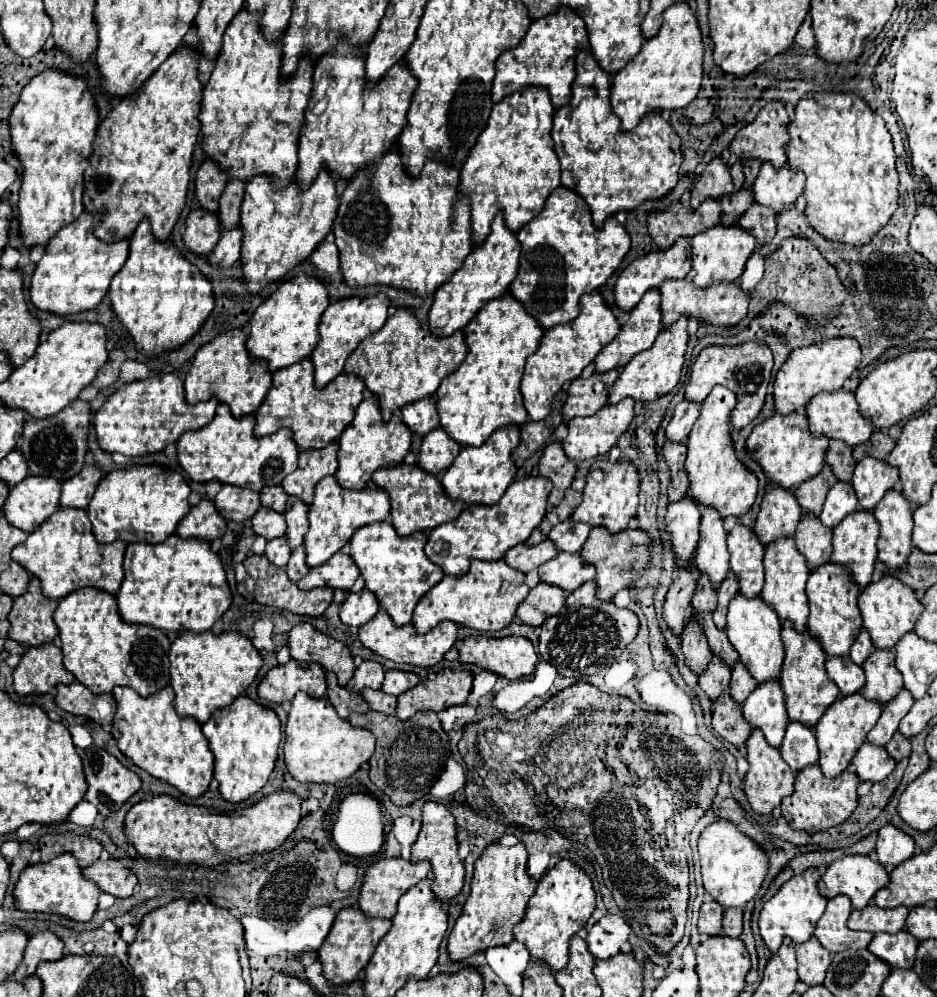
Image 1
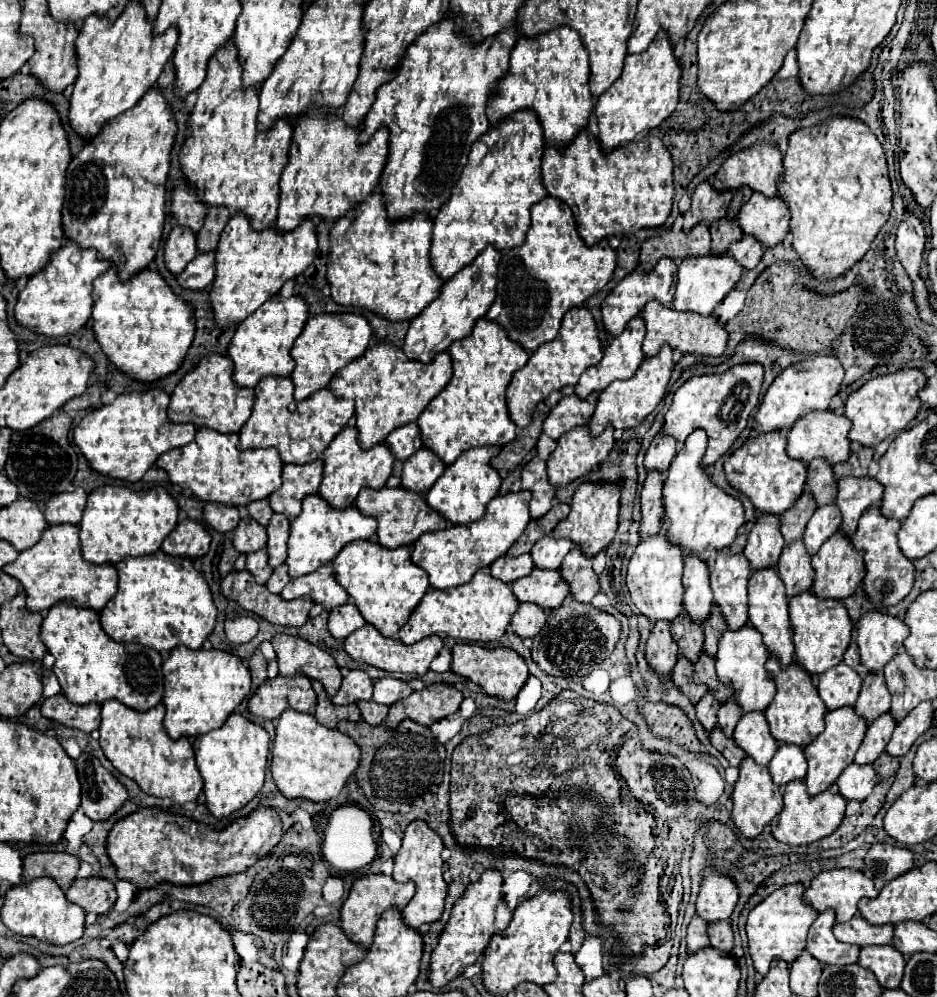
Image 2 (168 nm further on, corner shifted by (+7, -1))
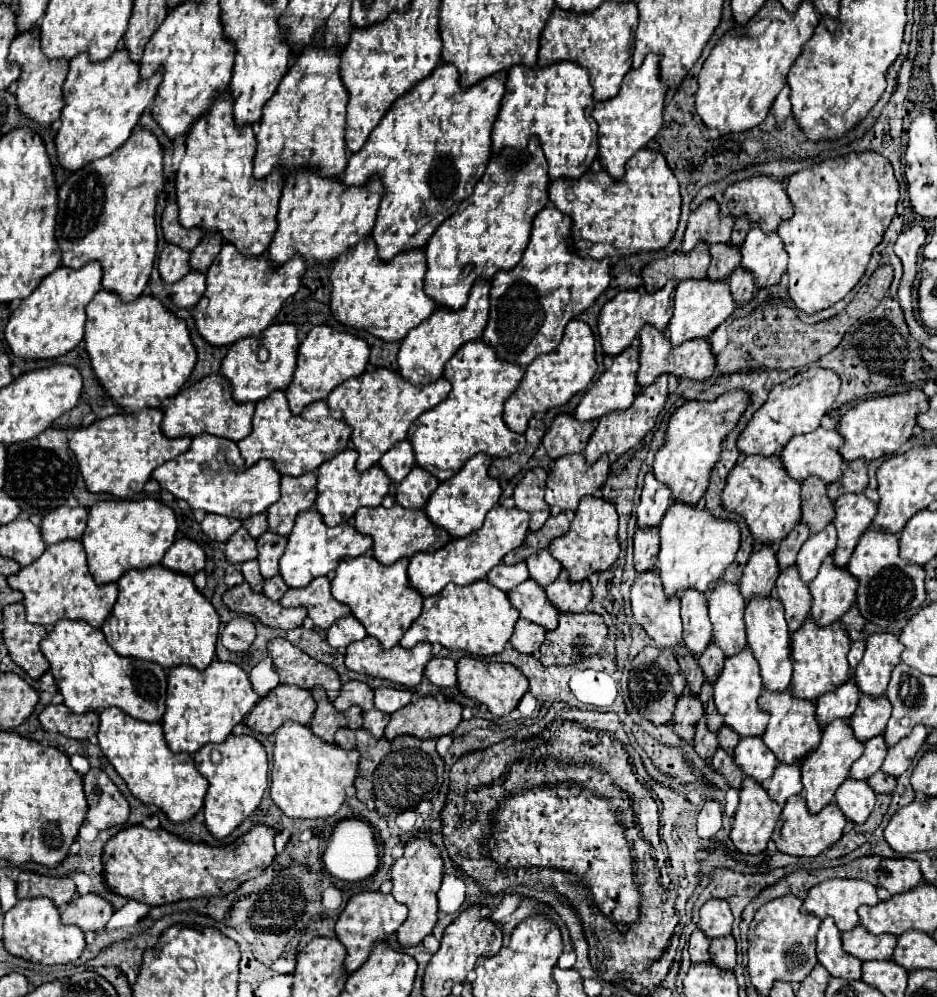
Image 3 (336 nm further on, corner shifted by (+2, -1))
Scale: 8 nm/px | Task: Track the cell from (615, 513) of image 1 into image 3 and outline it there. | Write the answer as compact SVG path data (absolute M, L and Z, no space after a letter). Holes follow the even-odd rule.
M595 497L581 499L567 535L553 539L553 543L549 545L549 553L569 573L571 583L585 581L591 573L601 573L601 571L607 571L609 567L613 567L613 563L617 561L617 557L621 553L621 547L617 541L617 519L619 517L617 517L613 503L609 503L605 499L595 499Z

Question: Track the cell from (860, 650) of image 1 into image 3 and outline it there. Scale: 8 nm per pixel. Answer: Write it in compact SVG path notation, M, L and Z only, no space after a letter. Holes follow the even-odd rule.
M853 641L853 643L851 643L849 655L847 655L851 669L855 669L855 667L857 667L857 663L859 663L859 661L861 661L861 657L863 657L863 651L865 651L865 641Z

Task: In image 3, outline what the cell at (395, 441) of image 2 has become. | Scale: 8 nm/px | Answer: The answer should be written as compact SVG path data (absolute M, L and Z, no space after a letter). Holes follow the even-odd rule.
M401 441L397 443L393 449L389 449L381 461L379 461L379 467L385 471L385 475L395 481L395 483L401 483L407 473L413 469L413 451L409 447L409 441Z

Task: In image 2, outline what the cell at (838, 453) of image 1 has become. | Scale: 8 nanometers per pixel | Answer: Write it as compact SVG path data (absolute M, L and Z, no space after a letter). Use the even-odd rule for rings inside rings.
M818 457L808 463L808 487L814 493L818 505L826 505L836 499L838 481L834 477L832 465L826 459Z

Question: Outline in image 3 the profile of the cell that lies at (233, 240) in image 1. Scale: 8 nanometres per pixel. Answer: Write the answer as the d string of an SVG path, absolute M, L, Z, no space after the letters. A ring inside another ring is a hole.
M189 271L189 275L185 275L183 279L179 279L169 287L173 305L181 309L191 309L197 303L197 299L201 299L203 291L205 291L205 275L199 271Z

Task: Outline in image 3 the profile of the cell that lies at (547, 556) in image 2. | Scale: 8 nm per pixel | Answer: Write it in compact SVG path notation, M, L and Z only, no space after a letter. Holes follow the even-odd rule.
M547 549L533 553L529 559L525 559L525 565L529 569L529 577L541 587L547 587L549 583L553 583L561 573L561 563L557 563Z

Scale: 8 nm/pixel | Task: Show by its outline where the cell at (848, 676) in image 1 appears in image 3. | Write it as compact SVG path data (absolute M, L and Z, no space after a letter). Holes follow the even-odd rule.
M849 679L843 683L837 691L831 691L829 695L823 695L817 699L817 723L819 727L827 727L835 719L849 719L853 711L857 709L857 699L861 693L857 691L855 679Z

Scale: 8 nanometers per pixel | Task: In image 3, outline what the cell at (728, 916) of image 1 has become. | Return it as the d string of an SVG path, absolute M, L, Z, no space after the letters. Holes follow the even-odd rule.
M727 935L725 939L713 939L709 945L709 953L711 953L711 963L717 965L719 969L727 969L733 971L735 967L735 939L733 935Z

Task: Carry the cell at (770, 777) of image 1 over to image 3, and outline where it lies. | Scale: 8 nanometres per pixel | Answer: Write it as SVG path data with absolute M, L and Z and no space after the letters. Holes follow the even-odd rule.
M743 779L739 793L741 801L733 815L729 837L735 849L745 855L763 853L783 807L773 803L767 791L759 783L753 783L753 779Z

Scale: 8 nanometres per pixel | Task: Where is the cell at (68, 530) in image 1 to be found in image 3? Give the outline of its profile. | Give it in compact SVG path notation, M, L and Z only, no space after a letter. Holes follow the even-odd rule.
M67 541L47 547L45 553L35 563L23 567L17 575L11 575L7 583L11 589L23 593L27 621L45 627L53 627L53 623L61 619L77 619L77 621L87 621L95 629L101 629L103 621L109 617L117 601L115 583L97 585L93 575L89 575L81 541Z

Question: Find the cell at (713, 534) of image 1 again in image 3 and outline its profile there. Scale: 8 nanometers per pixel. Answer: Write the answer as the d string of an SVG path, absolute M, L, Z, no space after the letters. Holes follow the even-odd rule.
M685 591L681 595L681 619L683 619L683 643L689 649L689 653L699 659L705 647L711 643L711 623L709 615L705 615L705 595L697 595L697 591Z

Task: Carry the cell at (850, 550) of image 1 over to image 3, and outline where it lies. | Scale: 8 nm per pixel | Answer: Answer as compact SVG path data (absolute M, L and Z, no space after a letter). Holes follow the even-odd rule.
M825 557L817 577L809 583L809 593L813 597L809 613L811 619L819 627L827 627L839 621L855 603L855 591L857 581L849 575L849 571L837 571L837 567L833 567L833 557Z

